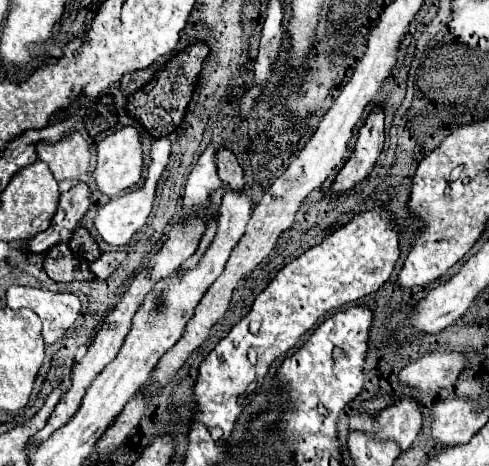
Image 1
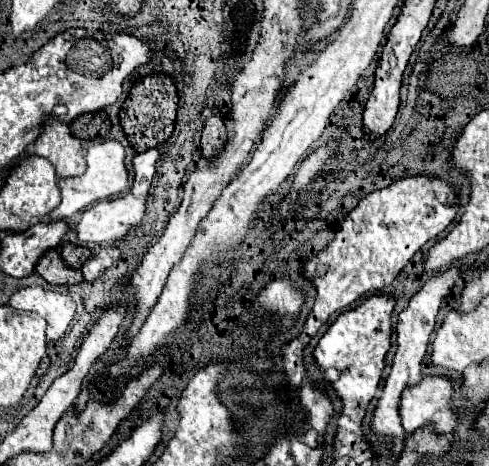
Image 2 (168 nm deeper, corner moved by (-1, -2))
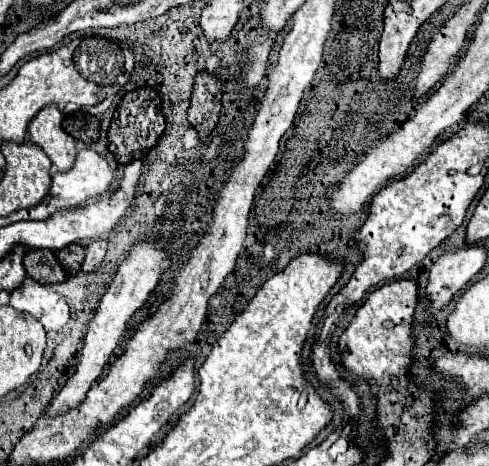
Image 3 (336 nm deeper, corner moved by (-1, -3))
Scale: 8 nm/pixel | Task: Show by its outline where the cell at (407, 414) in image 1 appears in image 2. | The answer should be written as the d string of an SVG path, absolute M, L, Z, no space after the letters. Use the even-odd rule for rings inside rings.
M425 374L419 384L409 386L407 390L403 390L399 412L401 412L401 418L403 418L405 432L413 434L417 428L427 426L427 424L433 424L437 434L453 432L457 428L457 424L461 422L463 412L459 414L459 408L457 410L453 408L451 396L453 396L453 382L443 374Z

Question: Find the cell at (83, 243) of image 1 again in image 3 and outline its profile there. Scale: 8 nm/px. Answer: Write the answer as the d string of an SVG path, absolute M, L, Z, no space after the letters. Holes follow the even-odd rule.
M67 245L57 251L57 259L67 269L69 275L75 275L81 269L83 257L85 257L85 249L81 245Z

